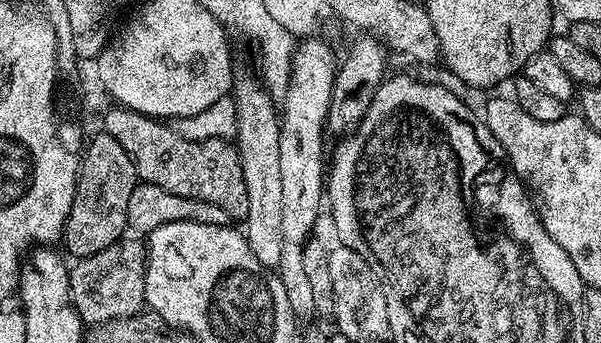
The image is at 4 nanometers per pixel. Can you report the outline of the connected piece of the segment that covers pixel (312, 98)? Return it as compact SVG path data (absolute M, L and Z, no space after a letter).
M316 38L301 41L292 56L291 80L280 104L279 158L282 181L282 251L277 268L286 288L290 308L302 322L317 313L314 292L305 270L305 246L313 235L321 206L324 206L326 164L321 160L327 116L333 98L333 84L337 71L331 48L319 44Z

